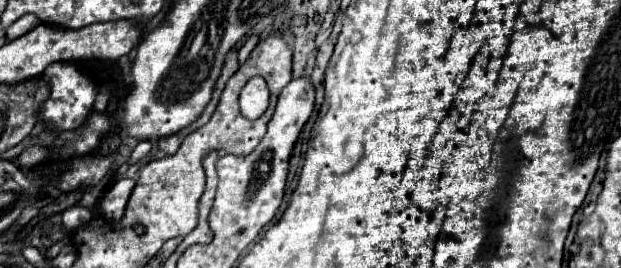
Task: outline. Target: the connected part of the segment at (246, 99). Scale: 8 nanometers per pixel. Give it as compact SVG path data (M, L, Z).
M254 76L246 82L246 86L240 92L240 110L246 118L258 118L268 108L268 88L262 76Z

